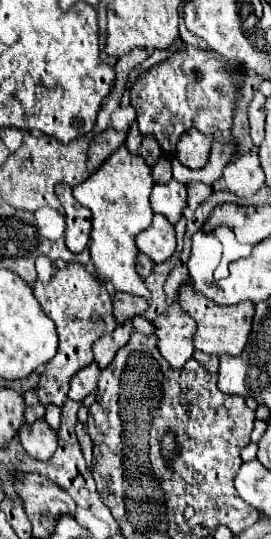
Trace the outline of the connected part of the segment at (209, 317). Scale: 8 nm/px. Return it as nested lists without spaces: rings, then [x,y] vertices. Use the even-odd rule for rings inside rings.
[[[191,280],[183,284],[183,288],[179,288],[179,296],[177,296],[179,304],[183,310],[187,310],[187,314],[197,322],[197,332],[193,336],[195,340],[195,348],[207,354],[231,354],[231,356],[239,356],[247,344],[249,332],[251,332],[251,322],[253,322],[253,312],[255,306],[251,302],[239,302],[235,306],[219,306],[213,300],[207,300],[203,294],[197,294],[193,290]]]

